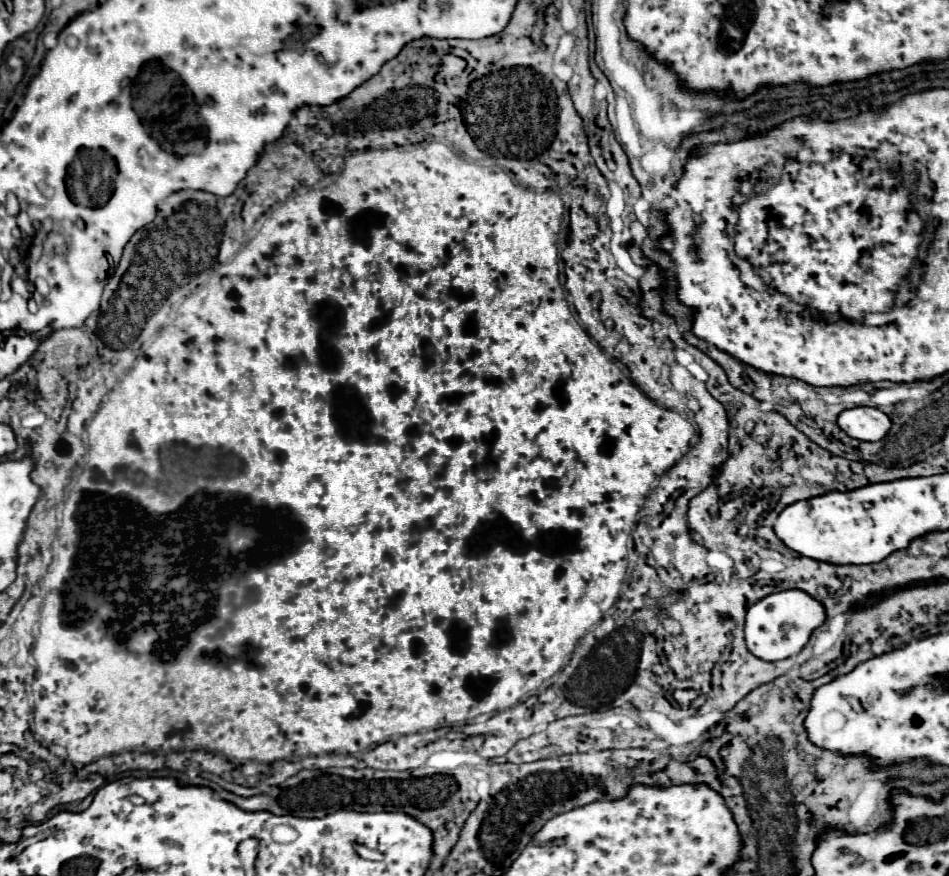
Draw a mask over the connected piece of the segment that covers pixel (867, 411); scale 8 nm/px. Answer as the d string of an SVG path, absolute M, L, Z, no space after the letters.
M875 407L845 409L841 411L837 423L847 435L861 441L879 441L887 435L891 427L889 417Z

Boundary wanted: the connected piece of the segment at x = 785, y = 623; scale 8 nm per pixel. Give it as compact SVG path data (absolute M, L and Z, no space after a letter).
M787 589L779 593L771 593L763 599L759 599L755 605L747 611L745 621L745 641L753 655L757 655L763 661L781 661L791 655L797 655L809 641L811 633L825 623L825 607L811 599L805 591L799 589Z

